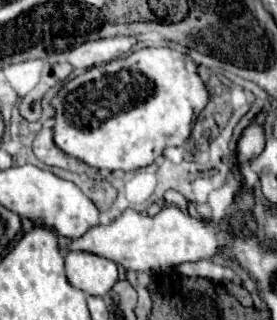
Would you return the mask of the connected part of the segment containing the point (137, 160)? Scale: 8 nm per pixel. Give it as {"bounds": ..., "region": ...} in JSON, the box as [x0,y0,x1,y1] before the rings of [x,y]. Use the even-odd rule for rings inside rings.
{"bounds":[52,48,208,172],"region":[[[142,48],[132,52],[128,58],[94,66],[62,86],[58,96],[52,100],[56,110],[54,142],[60,150],[92,168],[132,172],[152,164],[164,148],[182,146],[206,104],[208,90],[198,74],[198,64],[188,54],[172,48]]]}

